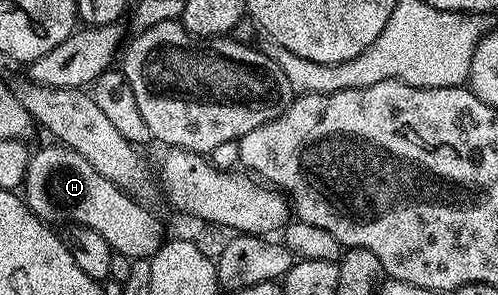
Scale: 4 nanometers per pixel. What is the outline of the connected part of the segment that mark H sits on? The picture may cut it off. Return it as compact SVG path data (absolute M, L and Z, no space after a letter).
M54 145L36 150L29 161L25 198L27 208L48 225L63 223L88 227L109 241L111 250L133 259L150 259L165 242L163 227L140 200L121 190L109 177L101 177L81 153Z

